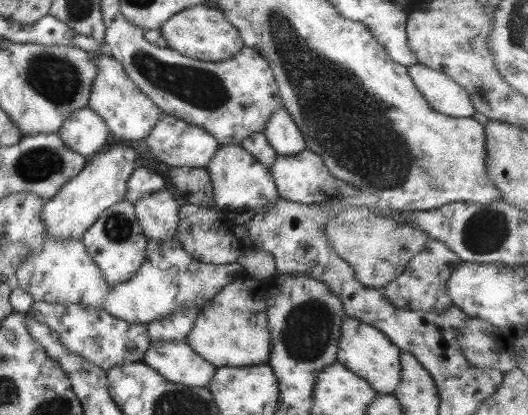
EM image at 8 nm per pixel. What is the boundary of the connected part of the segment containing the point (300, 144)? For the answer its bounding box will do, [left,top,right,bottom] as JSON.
[264,107,308,156]

